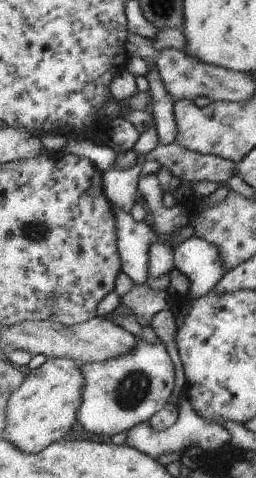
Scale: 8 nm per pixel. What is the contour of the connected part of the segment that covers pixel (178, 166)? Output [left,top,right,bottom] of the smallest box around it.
[143,144,236,183]

